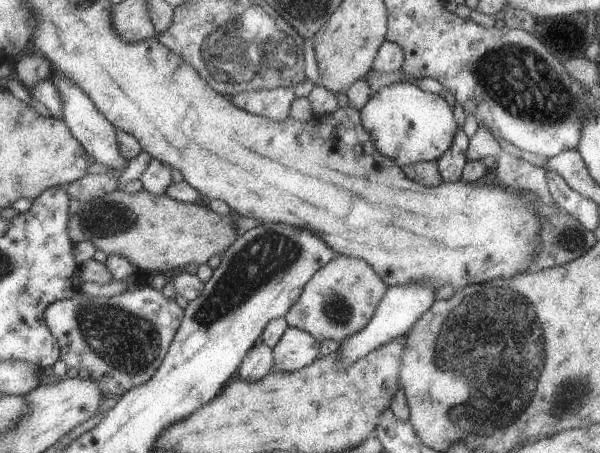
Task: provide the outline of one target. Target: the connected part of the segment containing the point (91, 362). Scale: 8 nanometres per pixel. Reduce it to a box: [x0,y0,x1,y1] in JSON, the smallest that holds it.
[43,286,183,399]

